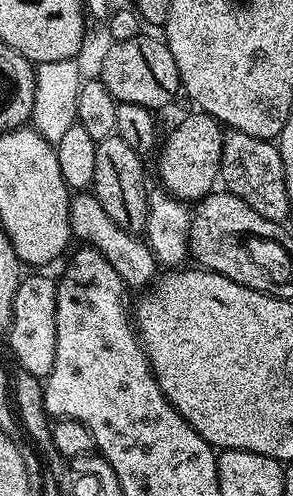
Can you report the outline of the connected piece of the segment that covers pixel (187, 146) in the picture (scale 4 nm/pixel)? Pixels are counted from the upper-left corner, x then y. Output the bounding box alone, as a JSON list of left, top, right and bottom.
[158,111,223,202]

